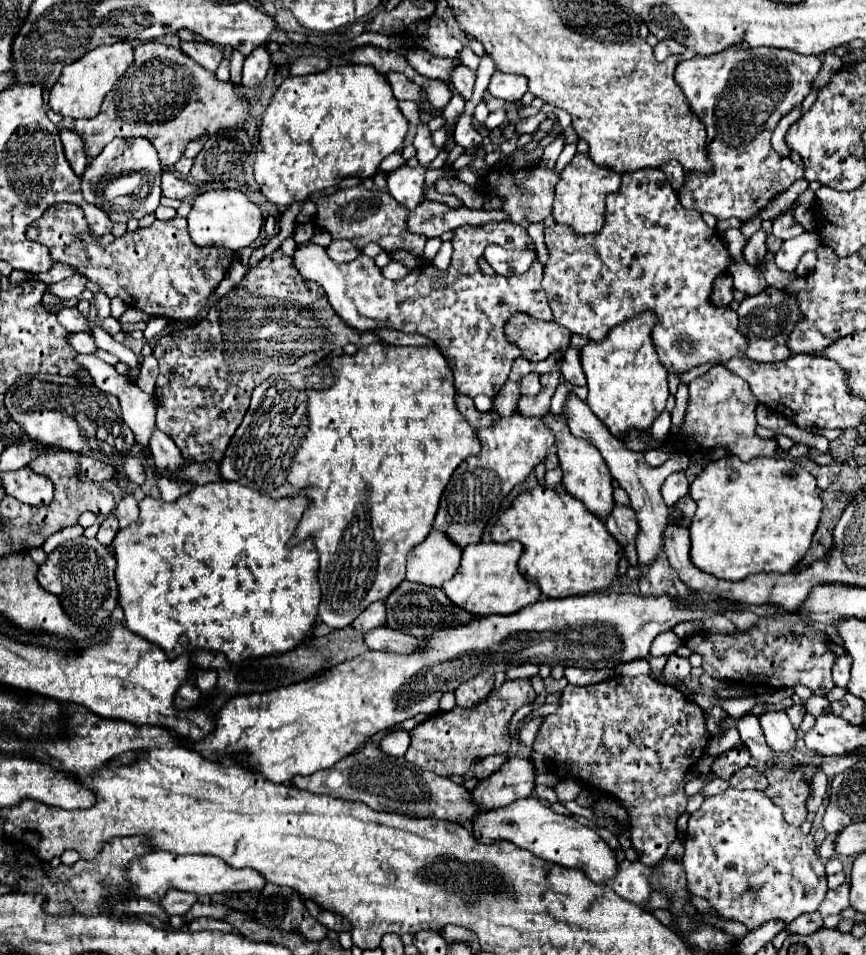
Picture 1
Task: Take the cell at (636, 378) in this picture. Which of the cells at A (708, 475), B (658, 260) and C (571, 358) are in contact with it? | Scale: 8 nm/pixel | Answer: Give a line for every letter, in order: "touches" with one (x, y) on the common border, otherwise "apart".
A: apart
B: touches (649, 336)
C: touches (582, 368)

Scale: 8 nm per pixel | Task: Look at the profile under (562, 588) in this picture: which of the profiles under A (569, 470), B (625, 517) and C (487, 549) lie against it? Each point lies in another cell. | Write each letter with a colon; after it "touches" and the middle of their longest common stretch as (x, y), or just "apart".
A: touches (584, 505)
B: touches (613, 537)
C: touches (518, 560)

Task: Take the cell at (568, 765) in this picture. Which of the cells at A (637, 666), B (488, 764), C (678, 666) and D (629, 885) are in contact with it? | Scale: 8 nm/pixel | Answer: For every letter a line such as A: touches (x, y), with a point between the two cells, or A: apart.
A: touches (639, 674)
B: apart
C: touches (669, 685)
D: touches (645, 864)

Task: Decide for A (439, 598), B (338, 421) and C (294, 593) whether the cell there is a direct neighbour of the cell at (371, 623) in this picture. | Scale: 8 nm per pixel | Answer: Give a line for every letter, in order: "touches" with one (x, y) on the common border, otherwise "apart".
A: touches (386, 612)
B: touches (365, 609)
C: apart

